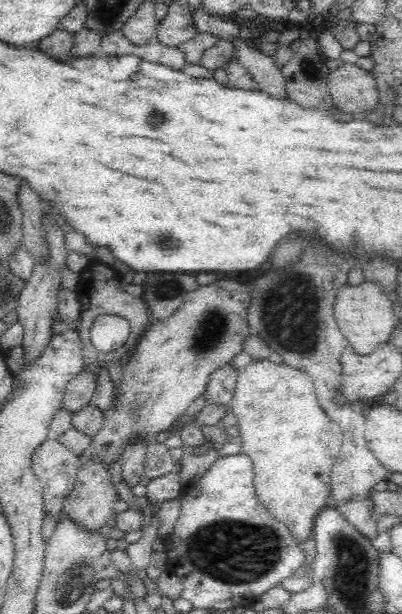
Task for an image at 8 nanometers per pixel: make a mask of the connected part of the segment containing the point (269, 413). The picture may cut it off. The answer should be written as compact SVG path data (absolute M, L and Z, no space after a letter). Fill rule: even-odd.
M267 358L252 360L239 371L229 411L237 419L242 452L250 456L254 464L254 488L258 500L274 513L276 519L286 523L296 540L304 543L312 538L314 518L319 509L330 501L332 468L343 442L340 426L332 423L320 407L314 384L306 372L284 363L272 363Z

